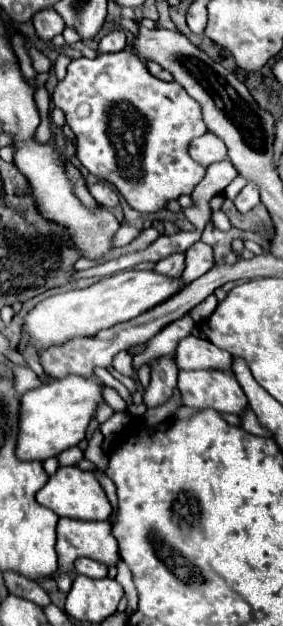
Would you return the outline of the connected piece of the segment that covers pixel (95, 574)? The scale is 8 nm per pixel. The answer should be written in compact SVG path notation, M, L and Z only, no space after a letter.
M78 558L76 560L76 572L90 576L90 578L106 578L108 576L108 568L92 558Z

